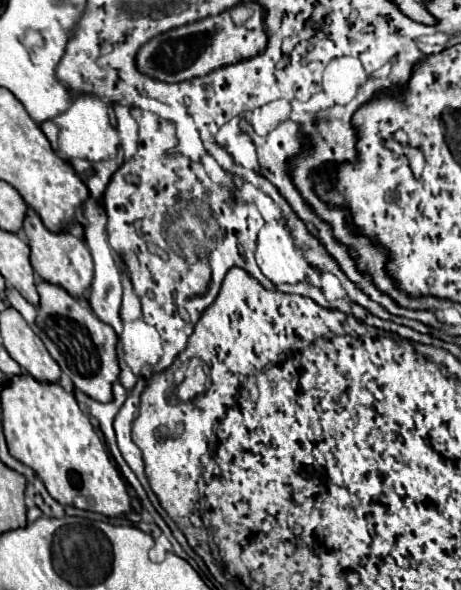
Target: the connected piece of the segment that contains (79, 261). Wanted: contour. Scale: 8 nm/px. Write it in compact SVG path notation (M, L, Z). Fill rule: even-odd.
M28 209L24 217L22 231L28 239L30 247L30 263L34 267L34 273L42 277L44 281L54 281L54 285L62 285L70 295L84 295L86 289L90 289L90 281L94 277L94 263L90 257L90 251L86 249L86 243L74 235L70 235L66 229L52 233L42 225L42 219Z

